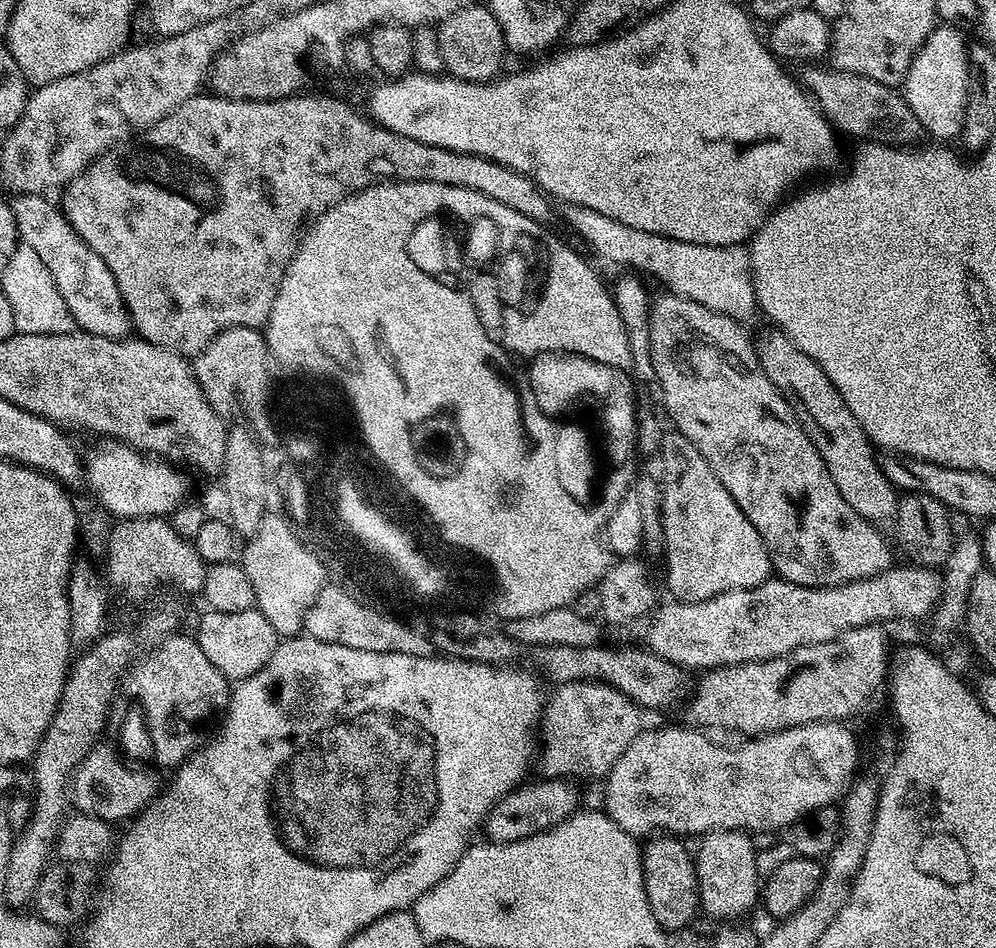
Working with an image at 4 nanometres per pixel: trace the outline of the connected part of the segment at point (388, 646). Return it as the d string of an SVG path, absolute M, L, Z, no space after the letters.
M336 582L329 583L320 591L318 598L314 598L314 606L310 606L304 619L303 631L322 642L350 646L354 650L370 650L378 654L429 655L430 643L426 636L418 634L416 629L395 615L371 606L376 607L353 594L347 587Z

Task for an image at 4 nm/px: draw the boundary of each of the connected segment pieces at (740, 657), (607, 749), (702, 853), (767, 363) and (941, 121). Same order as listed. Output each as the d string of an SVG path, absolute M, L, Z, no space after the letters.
M893 566L885 572L879 572L877 576L839 584L833 588L807 588L801 584L791 584L789 580L769 578L756 588L730 590L702 602L661 603L647 621L649 624L644 632L643 643L655 656L685 670L711 670L731 664L745 664L751 660L773 660L802 646L830 642L849 628L880 624L884 620L920 620L923 616L925 619L940 601L942 576L936 568L911 567Z
M583 680L573 684L562 684L555 689L556 693L547 697L544 715L540 717L538 729L538 768L541 777L550 780L592 780L595 776L607 777L608 771L622 758L626 746L642 731L640 724L641 709L626 694L598 680Z
M741 830L738 832L710 832L699 841L699 844L701 843L700 849L695 849L694 859L696 861L696 877L700 883L700 908L702 909L703 915L705 917L711 918L717 922L736 922L741 918L744 918L744 915L746 915L747 912L755 906L755 904L757 907L758 901L762 896L762 878L758 874L758 866L756 865L756 853L758 848L757 845L752 845L752 840L753 837L749 835L749 833Z
M779 330L771 331L762 333L760 340L758 336L755 341L756 353L760 359L762 370L766 374L766 378L770 378L772 385L788 399L788 405L795 410L796 417L804 425L810 442L814 442L818 454L822 454L822 462L826 462L826 470L830 470L830 478L834 478L834 486L838 486L838 494L842 494L842 498L846 498L846 502L850 502L850 510L862 514L862 518L866 518L871 524L884 526L887 520L888 523L895 521L901 497L898 495L896 487L886 478L878 456L876 460L878 452L872 441L869 440L866 430L858 422L858 418L854 418L850 406L846 406L846 402L842 398L842 394L838 394L834 382L830 382L826 370L822 370L822 366L818 366L818 362L814 362L814 358L802 354L802 350L798 350L798 346L786 333Z
M937 26L918 50L902 85L904 101L918 114L925 133L937 136L937 141L952 142L960 135L964 107L967 104L968 52L965 34L959 27Z

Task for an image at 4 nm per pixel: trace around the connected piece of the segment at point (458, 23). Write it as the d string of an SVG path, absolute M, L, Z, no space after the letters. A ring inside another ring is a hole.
M483 3L454 10L450 18L440 21L435 32L436 48L440 51L443 71L447 75L475 84L491 82L501 75L500 67L504 64L504 56L506 57L502 26L498 26L498 18L494 18L492 11Z

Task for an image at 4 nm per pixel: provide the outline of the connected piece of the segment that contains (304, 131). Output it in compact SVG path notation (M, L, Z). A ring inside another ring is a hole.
M219 94L191 96L182 106L178 106L166 118L162 118L152 131L145 130L131 141L129 152L113 150L104 153L89 164L87 170L78 174L66 185L63 193L64 217L74 226L74 230L110 266L110 274L114 274L114 282L118 282L118 290L122 294L124 304L128 307L128 316L132 319L135 335L142 340L149 340L163 348L180 353L185 358L195 358L224 328L246 326L257 330L263 329L270 318L270 310L274 310L274 298L278 298L278 286L282 286L282 278L300 248L304 233L311 224L328 208L333 208L347 196L366 190L375 184L387 184L402 180L421 180L422 182L438 182L446 186L458 186L466 190L474 190L478 194L486 194L486 198L494 198L502 202L502 206L510 206L510 210L518 210L518 214L529 216L534 222L547 225L552 216L553 201L536 185L536 181L523 176L518 170L508 168L505 164L494 162L490 158L482 158L469 152L446 150L442 146L430 146L418 142L414 138L406 138L394 130L384 128L369 118L363 111L355 112L344 100L336 96L283 96L281 100L234 100Z

